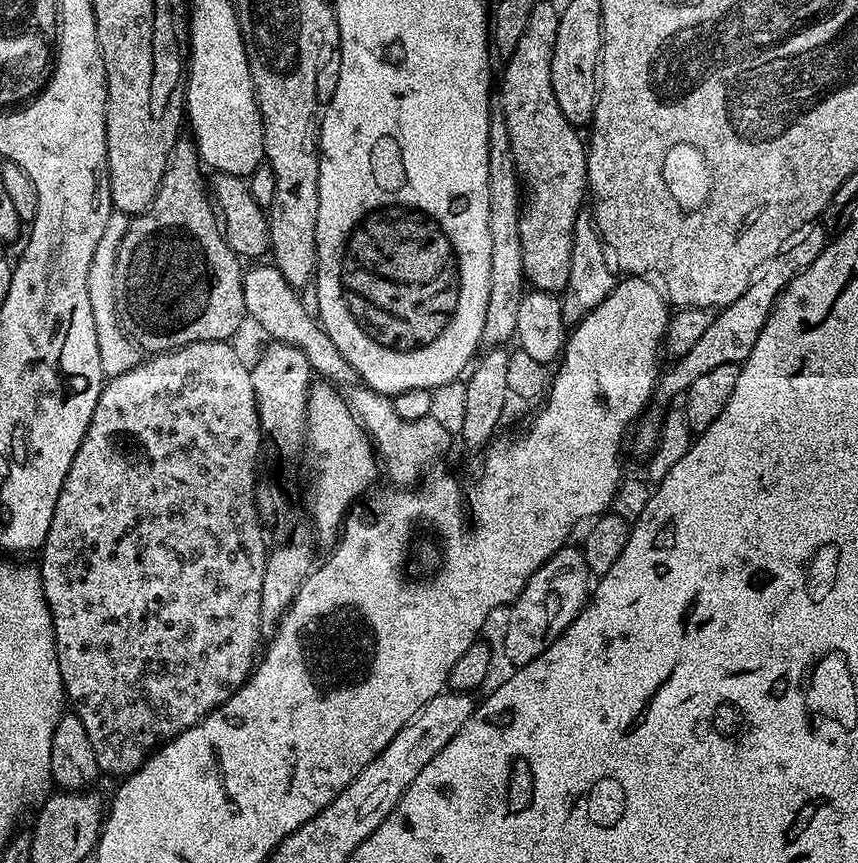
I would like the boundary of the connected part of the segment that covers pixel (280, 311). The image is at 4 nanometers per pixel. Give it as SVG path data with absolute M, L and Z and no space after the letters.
M264 262L253 263L256 264L253 268L244 268L242 294L247 319L253 320L266 335L272 336L268 338L273 341L302 350L317 377L325 378L338 386L359 385L362 380L359 373L354 370L354 366L350 366L350 362L346 362L346 358L338 350L338 346L334 346L330 334L324 332L319 319L310 308L308 313L307 306L300 301L301 293L277 270L275 263L260 263Z

